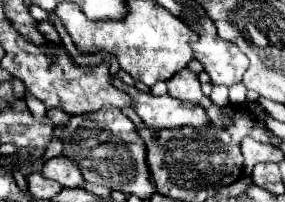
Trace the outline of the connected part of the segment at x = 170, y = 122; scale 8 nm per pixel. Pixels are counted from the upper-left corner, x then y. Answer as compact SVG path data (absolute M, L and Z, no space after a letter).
M112 76L112 84L126 94L132 96L134 100L134 110L136 114L144 120L148 128L162 130L162 128L180 128L180 126L210 126L212 122L208 120L206 112L202 106L192 104L192 102L182 102L172 96L152 96L146 92L140 92L136 86L128 86L116 76Z

